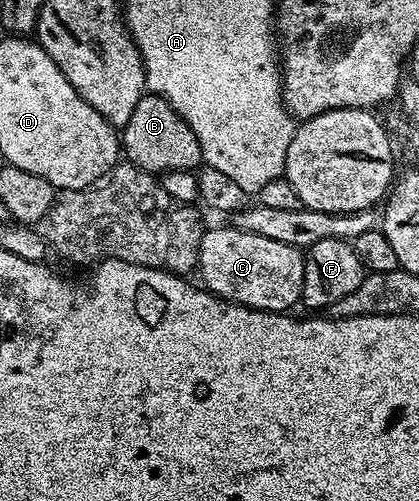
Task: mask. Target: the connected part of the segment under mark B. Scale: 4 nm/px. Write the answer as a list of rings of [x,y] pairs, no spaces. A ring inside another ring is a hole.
[[[146,93],[135,104],[135,112],[131,112],[131,120],[120,131],[119,146],[124,157],[140,170],[160,176],[169,170],[196,171],[202,165],[201,142],[195,140],[195,132],[171,108],[171,104],[158,94]]]

